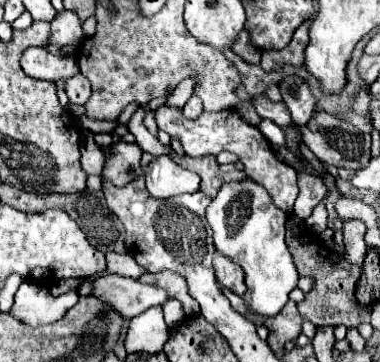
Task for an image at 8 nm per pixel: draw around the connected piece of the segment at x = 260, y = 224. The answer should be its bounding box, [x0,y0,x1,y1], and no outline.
[206,179,298,317]

